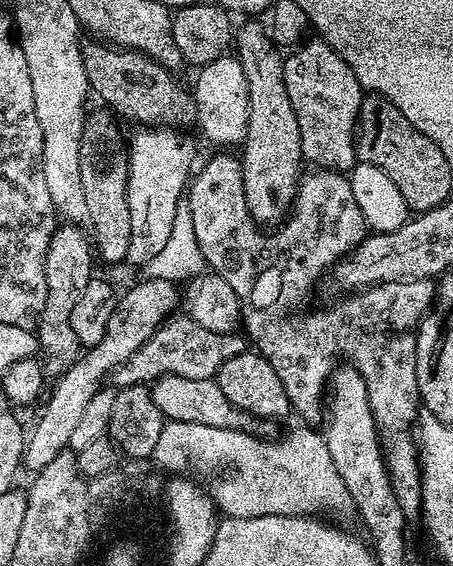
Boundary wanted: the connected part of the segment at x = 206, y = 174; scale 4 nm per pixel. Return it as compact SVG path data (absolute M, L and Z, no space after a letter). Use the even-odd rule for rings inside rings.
M217 153L214 159L209 159L205 163L205 168L201 172L194 174L191 179L191 184L187 189L187 206L191 213L191 223L195 225L195 241L199 241L199 249L203 253L208 270L215 275L221 275L223 281L227 281L227 285L231 285L231 289L235 289L235 297L239 297L241 302L241 321L243 331L251 340L252 346L256 348L259 354L265 358L271 365L271 369L275 369L275 374L279 376L279 381L283 381L283 389L287 389L287 397L289 398L290 408L294 412L298 411L302 415L302 420L313 421L309 419L320 420L323 415L323 396L327 391L327 384L330 381L330 376L335 370L337 358L342 355L342 360L348 361L352 366L357 368L359 374L362 375L363 381L366 382L367 397L370 399L370 409L373 411L374 421L377 423L377 430L380 434L380 444L383 448L383 458L385 466L388 468L388 475L393 484L394 495L397 498L399 505L402 507L406 516L413 517L421 510L421 460L414 436L411 432L414 430L415 424L419 418L419 408L421 407L421 394L419 393L419 381L415 373L415 345L417 344L417 327L421 323L421 318L427 314L429 308L433 306L435 298L435 283L433 279L410 279L402 283L378 283L360 293L349 293L344 296L345 300L342 303L334 305L330 311L317 311L314 315L296 315L296 311L305 303L305 298L313 291L313 286L321 279L321 274L328 272L334 263L344 259L349 252L354 251L360 244L362 239L367 234L365 218L363 213L359 213L359 205L355 205L355 197L351 193L351 185L348 178L340 171L322 171L313 169L300 180L297 188L297 195L293 198L292 208L287 218L276 229L268 235L268 230L262 229L258 223L253 220L251 213L247 209L247 201L243 193L243 177L241 176L241 160L233 153Z

